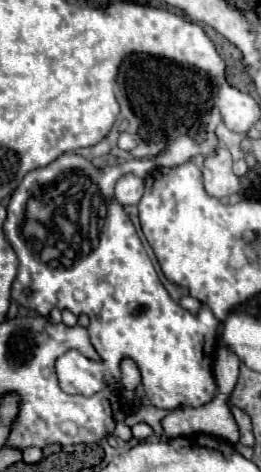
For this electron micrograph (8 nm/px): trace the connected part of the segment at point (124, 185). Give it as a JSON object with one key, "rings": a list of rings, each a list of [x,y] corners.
{"rings":[[[125,174],[119,178],[115,186],[115,198],[121,206],[137,204],[141,196],[143,196],[143,178],[133,176],[133,174]]]}

